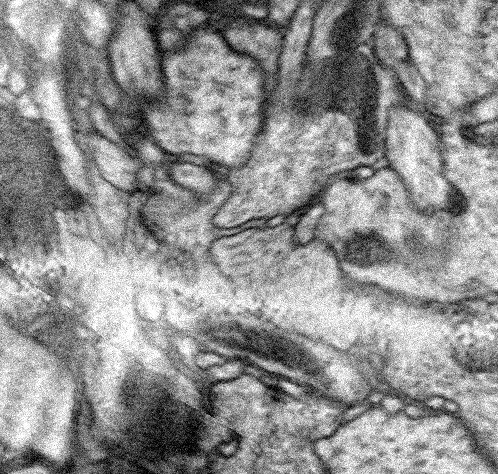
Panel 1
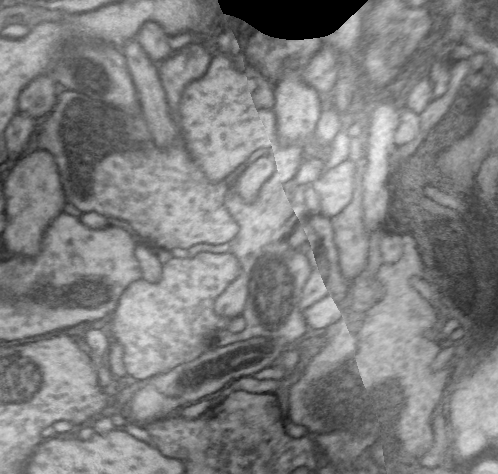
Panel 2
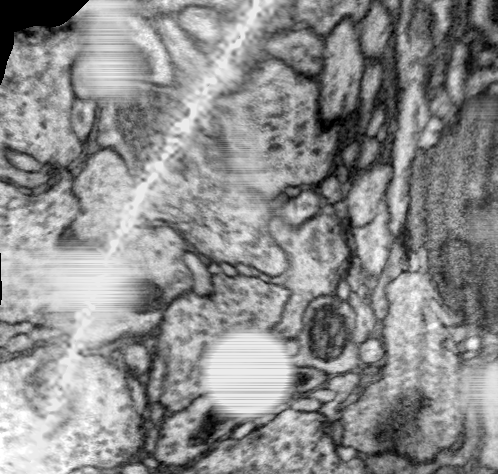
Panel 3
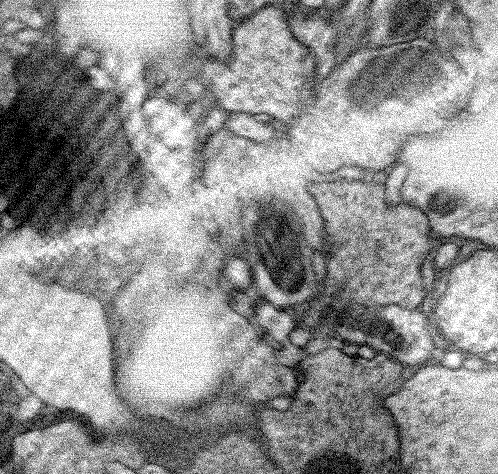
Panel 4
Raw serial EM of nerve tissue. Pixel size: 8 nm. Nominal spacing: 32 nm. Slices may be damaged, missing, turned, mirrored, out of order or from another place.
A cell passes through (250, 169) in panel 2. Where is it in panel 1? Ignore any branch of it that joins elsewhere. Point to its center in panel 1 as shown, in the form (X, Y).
(185, 174)

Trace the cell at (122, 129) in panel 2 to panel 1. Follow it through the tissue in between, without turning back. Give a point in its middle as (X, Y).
(341, 115)

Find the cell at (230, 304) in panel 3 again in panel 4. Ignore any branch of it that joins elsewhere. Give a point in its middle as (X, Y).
(380, 257)

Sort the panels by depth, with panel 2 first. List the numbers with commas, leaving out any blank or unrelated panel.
2, 1, 3, 4

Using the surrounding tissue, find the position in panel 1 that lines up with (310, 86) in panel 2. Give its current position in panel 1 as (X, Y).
(112, 39)

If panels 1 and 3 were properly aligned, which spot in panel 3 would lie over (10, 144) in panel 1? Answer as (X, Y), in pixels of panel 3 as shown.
(448, 177)

